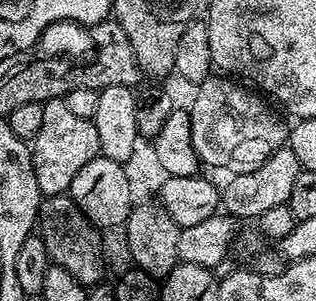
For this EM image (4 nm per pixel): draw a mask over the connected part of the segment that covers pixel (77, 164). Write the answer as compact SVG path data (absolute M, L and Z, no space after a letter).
M64 100L46 101L42 105L42 128L38 130L36 138L30 142L32 151L32 162L34 163L34 179L38 179L38 187L44 197L59 197L67 194L74 183L74 175L86 167L90 159L97 157L100 151L98 143L98 131L94 127L92 120L87 121L79 115L74 115L66 107Z

